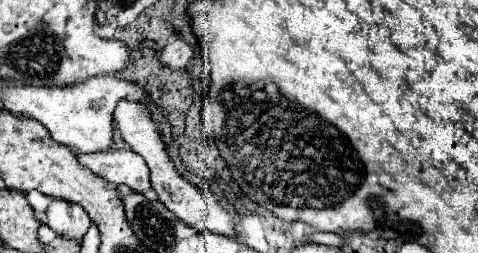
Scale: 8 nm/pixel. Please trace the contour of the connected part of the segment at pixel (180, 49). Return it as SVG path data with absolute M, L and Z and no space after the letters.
M174 38L170 44L166 44L160 62L170 68L184 68L194 58L194 54L196 50L192 48L192 44L188 44L184 38Z

